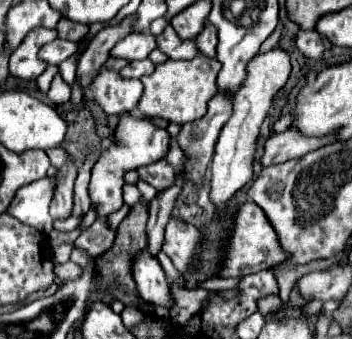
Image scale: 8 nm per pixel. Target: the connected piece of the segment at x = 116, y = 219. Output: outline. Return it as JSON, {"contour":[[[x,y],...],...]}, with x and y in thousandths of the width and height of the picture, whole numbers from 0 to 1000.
{"contour":[[[352,599],[335,622],[324,622],[324,628],[307,640],[307,670],[330,681],[330,676],[335,676],[335,664],[347,658],[347,646],[364,634],[364,622],[369,622],[369,605],[358,605],[358,599]]]}

